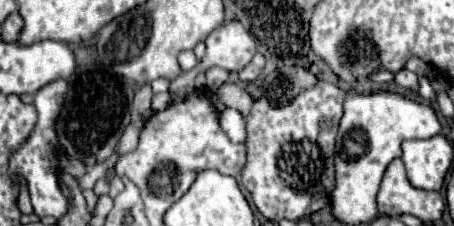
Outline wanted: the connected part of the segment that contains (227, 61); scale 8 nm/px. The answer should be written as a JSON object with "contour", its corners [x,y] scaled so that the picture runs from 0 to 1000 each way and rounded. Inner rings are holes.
{"contour":[[[509,88],[504,106],[491,106],[469,133],[456,159],[452,195],[456,230],[438,274],[447,319],[469,292],[496,301],[504,319],[526,319],[553,274],[557,239],[566,230],[557,159],[535,124],[526,88]]]}

